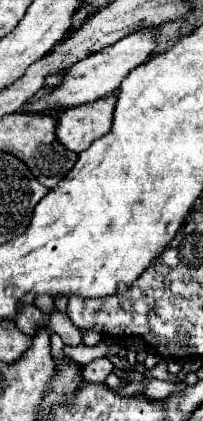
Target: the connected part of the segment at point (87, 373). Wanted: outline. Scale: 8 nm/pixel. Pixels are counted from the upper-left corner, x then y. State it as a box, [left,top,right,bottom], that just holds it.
[83,358,113,384]

